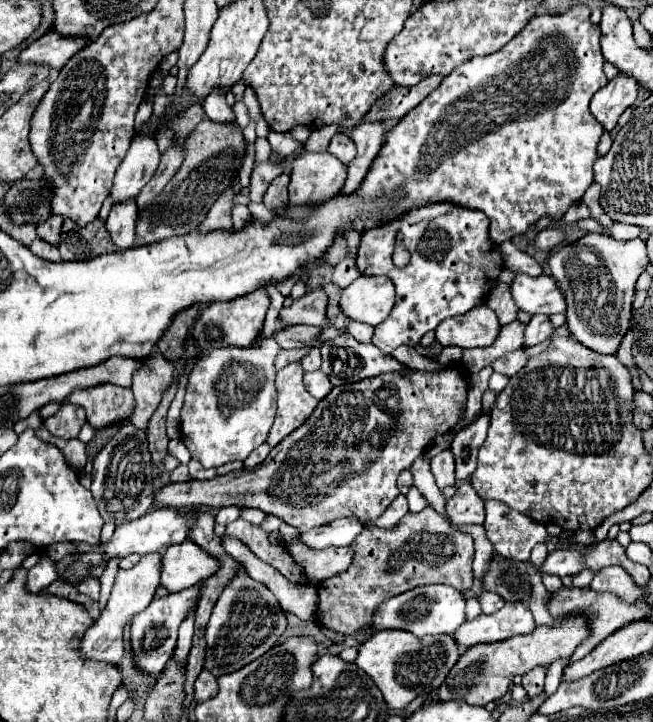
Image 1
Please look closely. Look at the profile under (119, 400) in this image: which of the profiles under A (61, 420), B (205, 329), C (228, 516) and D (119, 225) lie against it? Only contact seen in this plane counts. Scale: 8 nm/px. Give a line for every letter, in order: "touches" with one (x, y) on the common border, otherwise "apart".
A: touches (79, 406)
B: apart
C: apart
D: apart

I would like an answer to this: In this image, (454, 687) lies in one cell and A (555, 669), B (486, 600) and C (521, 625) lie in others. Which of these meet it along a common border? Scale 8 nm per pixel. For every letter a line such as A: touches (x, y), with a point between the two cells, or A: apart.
A: touches (557, 660)
B: apart
C: touches (499, 641)

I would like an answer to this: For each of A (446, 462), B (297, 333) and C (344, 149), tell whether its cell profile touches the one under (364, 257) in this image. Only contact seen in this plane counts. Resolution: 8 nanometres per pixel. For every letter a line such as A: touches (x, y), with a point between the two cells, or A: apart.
A: apart
B: apart
C: apart

